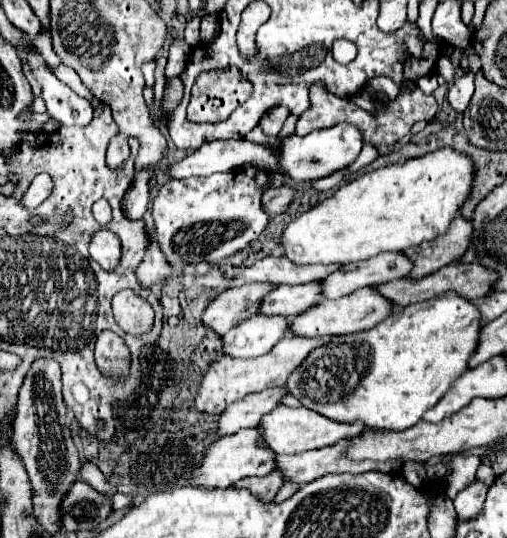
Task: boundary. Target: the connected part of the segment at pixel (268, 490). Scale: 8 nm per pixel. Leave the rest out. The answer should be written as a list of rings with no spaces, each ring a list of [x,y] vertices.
[[[272,471],[266,477],[246,477],[240,479],[234,487],[246,487],[252,489],[252,493],[256,493],[258,497],[264,497],[266,501],[274,499],[274,495],[278,493],[278,489],[284,485],[284,473],[282,471]]]

